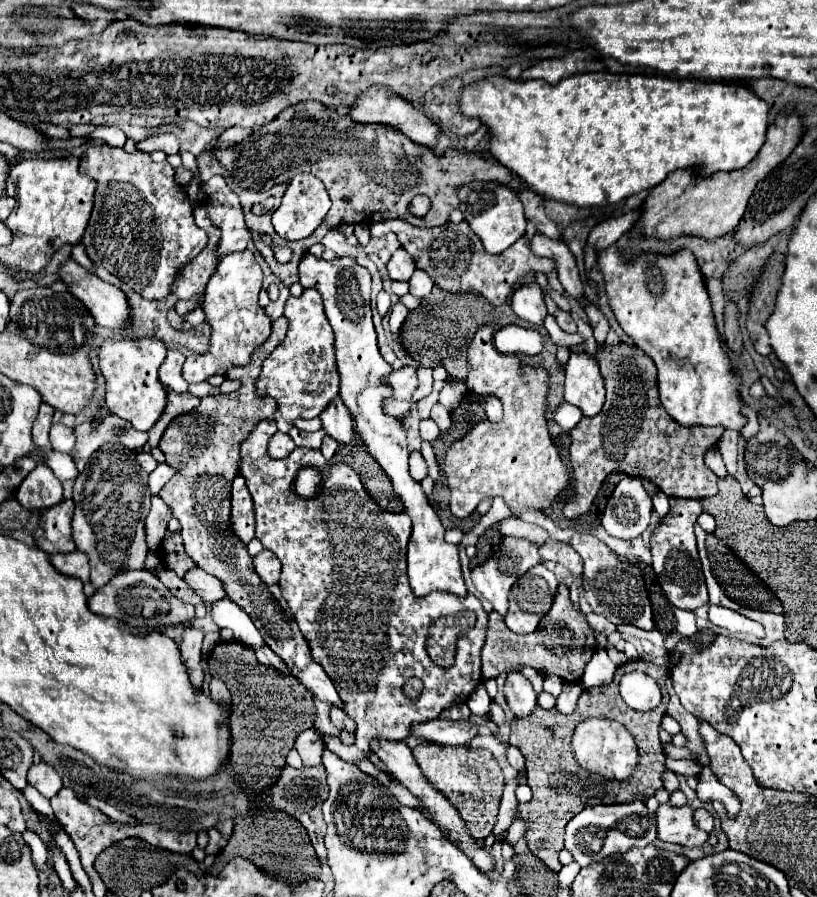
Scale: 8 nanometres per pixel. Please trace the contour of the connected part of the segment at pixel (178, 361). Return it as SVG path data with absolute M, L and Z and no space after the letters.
M168 350L168 356L164 360L164 364L158 370L160 376L160 384L164 384L164 388L174 390L174 392L186 392L188 390L188 382L182 378L182 364L184 364L184 354L178 350Z

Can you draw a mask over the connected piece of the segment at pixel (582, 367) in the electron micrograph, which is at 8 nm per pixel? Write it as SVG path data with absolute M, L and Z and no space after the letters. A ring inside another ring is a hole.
M572 352L566 364L566 402L578 406L584 416L596 416L604 406L604 380L596 358L586 352Z

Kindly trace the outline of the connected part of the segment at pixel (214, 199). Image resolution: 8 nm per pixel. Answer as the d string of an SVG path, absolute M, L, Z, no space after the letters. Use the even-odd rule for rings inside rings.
M214 176L200 186L198 192L200 204L208 210L210 220L222 230L218 256L226 256L230 252L246 250L252 242L250 228L246 226L240 198L230 190L222 176Z

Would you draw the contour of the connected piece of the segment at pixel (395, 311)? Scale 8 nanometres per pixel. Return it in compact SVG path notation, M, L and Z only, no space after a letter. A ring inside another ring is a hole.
M396 302L396 304L392 306L392 310L390 310L390 330L392 330L394 338L396 338L396 342L400 342L398 332L400 332L400 328L402 328L402 322L406 320L406 316L408 316L408 308L404 308L404 304Z

